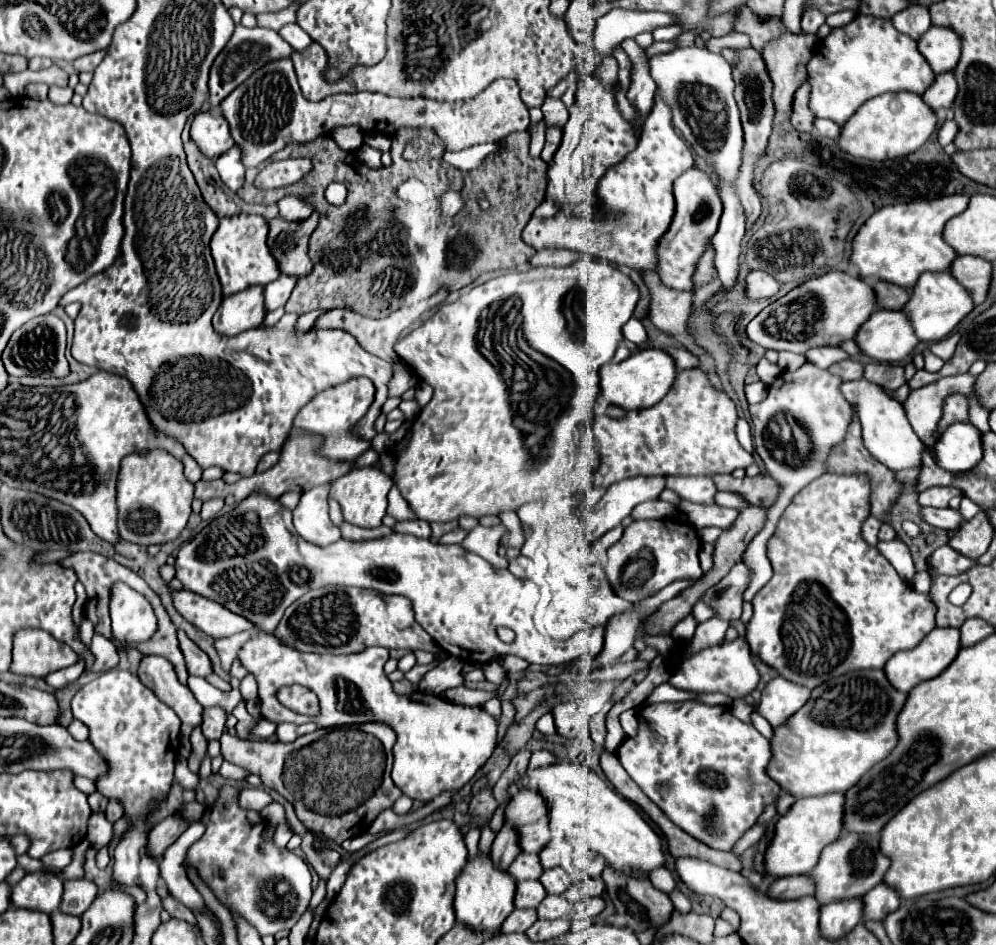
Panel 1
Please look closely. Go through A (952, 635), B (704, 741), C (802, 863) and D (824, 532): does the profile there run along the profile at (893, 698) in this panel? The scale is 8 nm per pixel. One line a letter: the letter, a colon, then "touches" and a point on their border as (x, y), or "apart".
A: touches (891, 683)
B: touches (766, 768)
C: touches (819, 794)
D: touches (845, 673)

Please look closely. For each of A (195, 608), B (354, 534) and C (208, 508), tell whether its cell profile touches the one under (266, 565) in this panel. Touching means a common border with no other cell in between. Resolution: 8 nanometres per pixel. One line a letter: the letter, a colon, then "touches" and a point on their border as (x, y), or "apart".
A: touches (222, 605)
B: touches (366, 540)
C: touches (214, 518)

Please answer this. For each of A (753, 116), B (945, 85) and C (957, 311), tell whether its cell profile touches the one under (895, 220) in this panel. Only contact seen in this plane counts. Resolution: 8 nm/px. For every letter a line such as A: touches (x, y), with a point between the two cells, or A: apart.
A: apart
B: apart
C: touches (925, 273)

